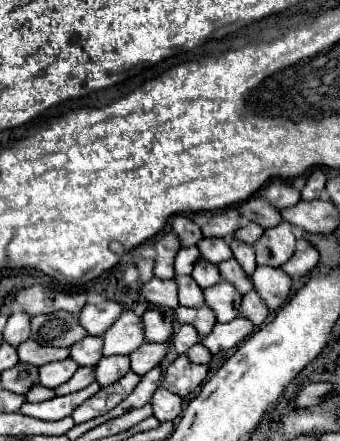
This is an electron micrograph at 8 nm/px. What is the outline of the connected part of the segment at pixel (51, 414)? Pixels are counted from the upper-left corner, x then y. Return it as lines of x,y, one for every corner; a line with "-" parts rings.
91,383
89,387
85,387
81,391
75,391
75,393
65,395
65,397
53,397
45,403
23,403
19,413
27,415
27,417
41,419
41,421
59,421
59,419
71,415
83,401
87,401
99,389
101,389
99,383

